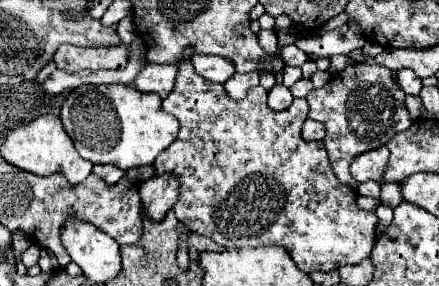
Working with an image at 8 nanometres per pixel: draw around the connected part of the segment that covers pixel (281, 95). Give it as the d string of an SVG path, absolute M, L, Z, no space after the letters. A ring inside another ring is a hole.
M276 85L272 91L268 91L268 107L274 111L284 111L292 105L294 97L290 95L290 89L284 85Z

